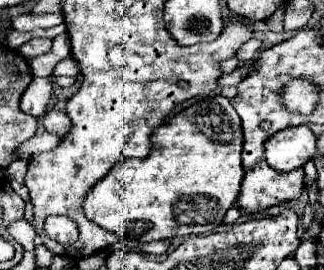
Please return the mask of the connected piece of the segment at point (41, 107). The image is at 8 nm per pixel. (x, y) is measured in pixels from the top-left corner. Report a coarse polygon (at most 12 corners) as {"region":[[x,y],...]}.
{"region":[[33,78],[21,111],[35,118],[47,112],[51,78]]}

